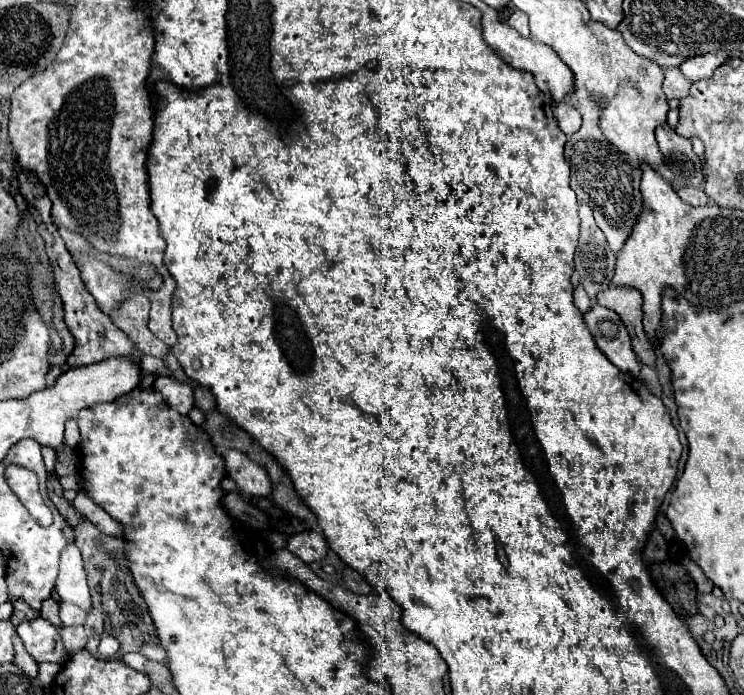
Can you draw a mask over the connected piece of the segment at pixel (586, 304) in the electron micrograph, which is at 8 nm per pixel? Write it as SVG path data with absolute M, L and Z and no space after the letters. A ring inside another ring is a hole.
M576 286L576 290L574 290L574 304L580 312L588 312L592 308L592 302L590 302L590 298L582 286Z

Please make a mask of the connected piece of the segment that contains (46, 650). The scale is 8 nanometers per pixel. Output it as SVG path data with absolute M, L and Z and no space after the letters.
M44 618L22 622L16 628L16 632L22 638L28 654L36 660L36 664L64 662L64 646L60 642L60 632L56 626L52 626Z

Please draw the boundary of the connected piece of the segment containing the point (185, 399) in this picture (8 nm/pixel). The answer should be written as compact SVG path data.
M162 376L162 378L156 378L154 390L164 396L168 408L174 408L182 416L188 416L188 412L194 408L192 388L188 384L182 384L182 382L176 382L174 378Z

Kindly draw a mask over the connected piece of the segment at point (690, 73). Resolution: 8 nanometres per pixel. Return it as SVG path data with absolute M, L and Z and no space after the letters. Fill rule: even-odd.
M714 52L714 54L702 54L702 56L696 56L696 58L690 58L686 60L682 66L680 66L680 72L692 80L692 82L698 82L698 80L704 80L704 78L710 78L714 74L714 70L718 66L722 66L728 58L728 52Z

